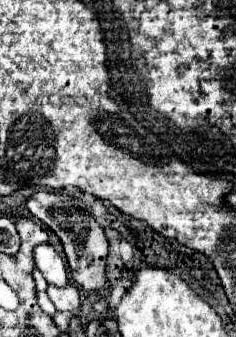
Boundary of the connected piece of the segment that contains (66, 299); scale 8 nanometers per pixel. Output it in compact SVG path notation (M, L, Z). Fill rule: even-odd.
M68 285L64 289L58 289L58 287L48 287L48 297L50 301L56 305L58 311L70 311L70 313L78 313L80 311L80 295L78 295L78 289Z

